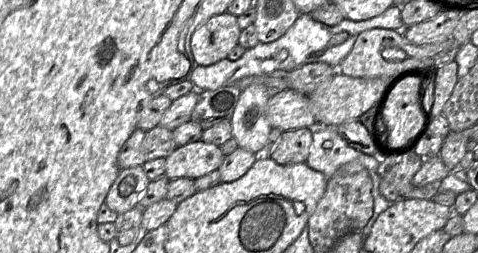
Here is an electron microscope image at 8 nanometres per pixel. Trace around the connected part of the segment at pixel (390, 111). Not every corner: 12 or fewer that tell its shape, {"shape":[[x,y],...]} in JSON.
{"shape":[[407,77],[384,108],[390,146],[425,125],[430,77]]}

